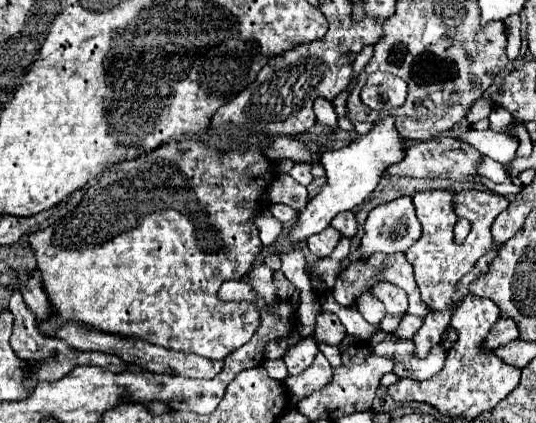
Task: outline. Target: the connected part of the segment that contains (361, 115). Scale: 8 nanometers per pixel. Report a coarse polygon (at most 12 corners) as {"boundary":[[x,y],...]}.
{"boundary":[[360,77],[348,97],[348,119],[372,121],[376,111],[360,101],[362,79]]}

